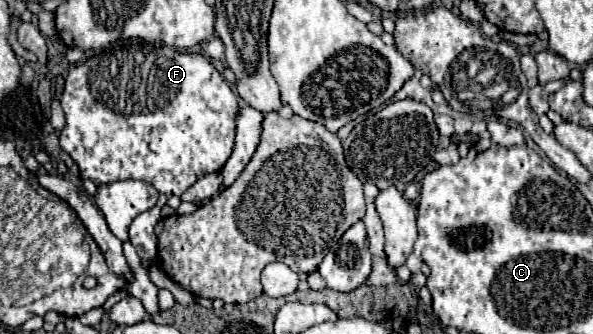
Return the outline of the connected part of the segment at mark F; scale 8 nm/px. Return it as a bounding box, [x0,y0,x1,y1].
[59,44,237,266]

